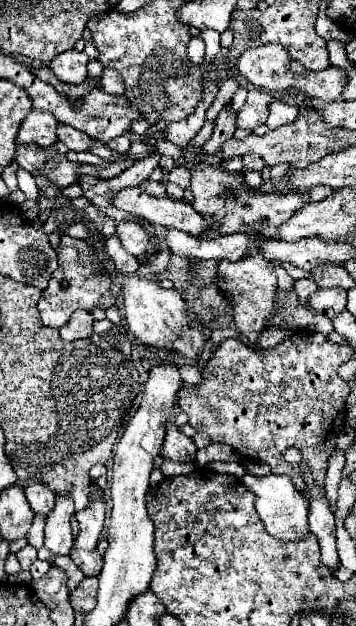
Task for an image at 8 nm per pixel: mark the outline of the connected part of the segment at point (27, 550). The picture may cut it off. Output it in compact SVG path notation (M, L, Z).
M24 547L24 549L20 549L18 553L16 553L16 557L18 557L18 561L20 561L20 565L22 565L22 569L30 569L30 565L32 565L32 561L36 559L36 549L34 547Z

